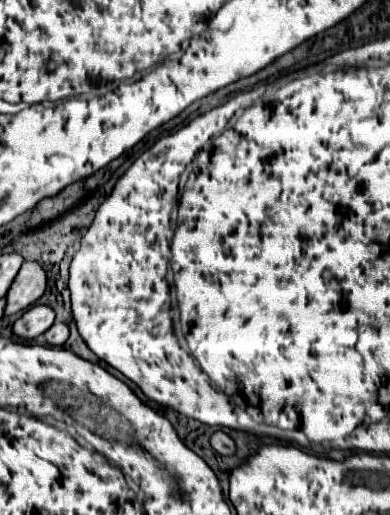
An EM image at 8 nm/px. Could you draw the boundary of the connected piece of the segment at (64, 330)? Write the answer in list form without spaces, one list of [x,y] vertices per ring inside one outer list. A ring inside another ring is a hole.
[[[53,323],[47,331],[45,331],[45,341],[49,343],[49,345],[55,345],[55,347],[61,347],[65,341],[67,341],[67,337],[69,337],[69,327],[65,325],[65,323]]]

